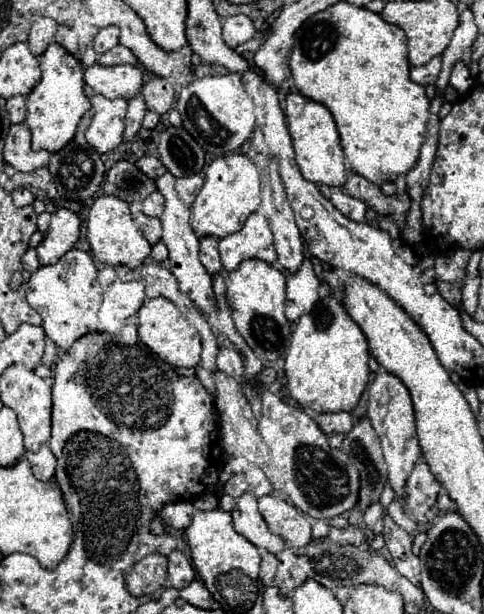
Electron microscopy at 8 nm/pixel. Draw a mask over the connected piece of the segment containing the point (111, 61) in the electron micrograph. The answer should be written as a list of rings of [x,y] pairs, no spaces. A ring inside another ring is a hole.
[[[120,44],[114,46],[112,50],[104,52],[104,54],[100,56],[98,62],[104,64],[104,66],[116,66],[116,64],[138,64],[136,56],[134,56],[128,48],[124,48],[124,46],[120,46]]]

